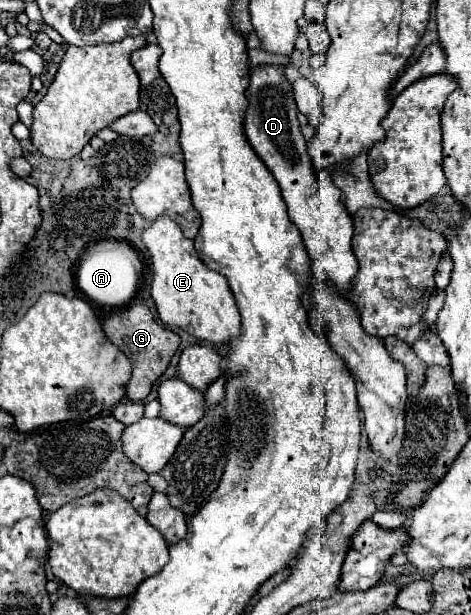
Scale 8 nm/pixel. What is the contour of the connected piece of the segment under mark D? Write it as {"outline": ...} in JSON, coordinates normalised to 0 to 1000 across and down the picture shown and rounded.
{"outline":[[[546,109],[533,122],[524,164],[524,229],[588,291],[601,324],[609,330],[614,356],[639,376],[643,395],[665,421],[669,437],[677,434],[711,460],[711,467],[732,476],[749,447],[758,444],[758,421],[745,408],[749,359],[724,327],[724,307],[707,301],[703,281],[686,276],[675,281],[665,278],[665,259],[656,259],[652,229],[635,210],[618,135],[601,125],[601,109]]]}

